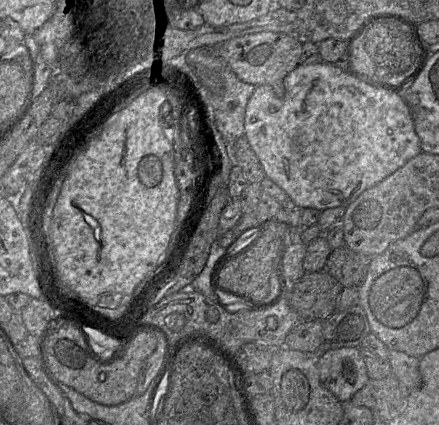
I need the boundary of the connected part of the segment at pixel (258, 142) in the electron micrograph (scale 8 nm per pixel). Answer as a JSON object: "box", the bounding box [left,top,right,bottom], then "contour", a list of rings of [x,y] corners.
{"box":[244,62,423,211],"contour":[[[320,62],[316,64],[299,64],[283,79],[285,94],[282,98],[276,97],[271,85],[255,86],[255,90],[248,100],[245,109],[244,130],[245,136],[256,154],[265,176],[282,188],[297,206],[301,208],[316,208],[324,211],[338,206],[348,206],[361,193],[371,188],[396,170],[404,166],[408,161],[423,151],[422,142],[416,132],[416,124],[411,106],[405,101],[403,93],[387,91],[375,88],[351,71],[344,71],[333,63]]]}

